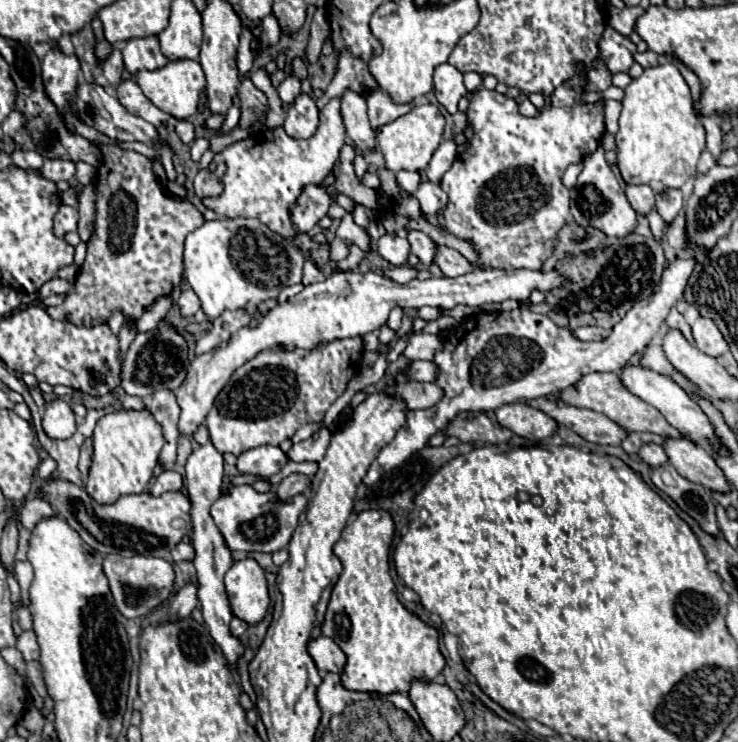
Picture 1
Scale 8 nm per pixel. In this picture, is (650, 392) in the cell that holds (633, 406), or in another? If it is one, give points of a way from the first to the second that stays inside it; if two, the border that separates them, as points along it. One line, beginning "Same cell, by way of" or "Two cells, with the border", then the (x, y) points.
Two cells, with the border (617, 373), (617, 377), (621, 380), (623, 387), (626, 387), (634, 396), (638, 396), (638, 398), (647, 402), (650, 406), (654, 406), (672, 426)

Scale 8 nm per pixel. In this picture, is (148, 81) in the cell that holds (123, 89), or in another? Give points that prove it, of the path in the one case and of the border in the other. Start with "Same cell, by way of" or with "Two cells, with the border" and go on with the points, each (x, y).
Two cells, with the border (134, 78), (142, 92), (152, 101), (152, 104), (155, 104), (160, 110), (167, 112), (171, 118)

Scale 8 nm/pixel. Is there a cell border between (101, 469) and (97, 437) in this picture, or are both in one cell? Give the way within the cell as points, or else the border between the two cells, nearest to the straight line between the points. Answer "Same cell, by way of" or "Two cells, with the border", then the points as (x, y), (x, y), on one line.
Same cell, by way of (104, 453)

